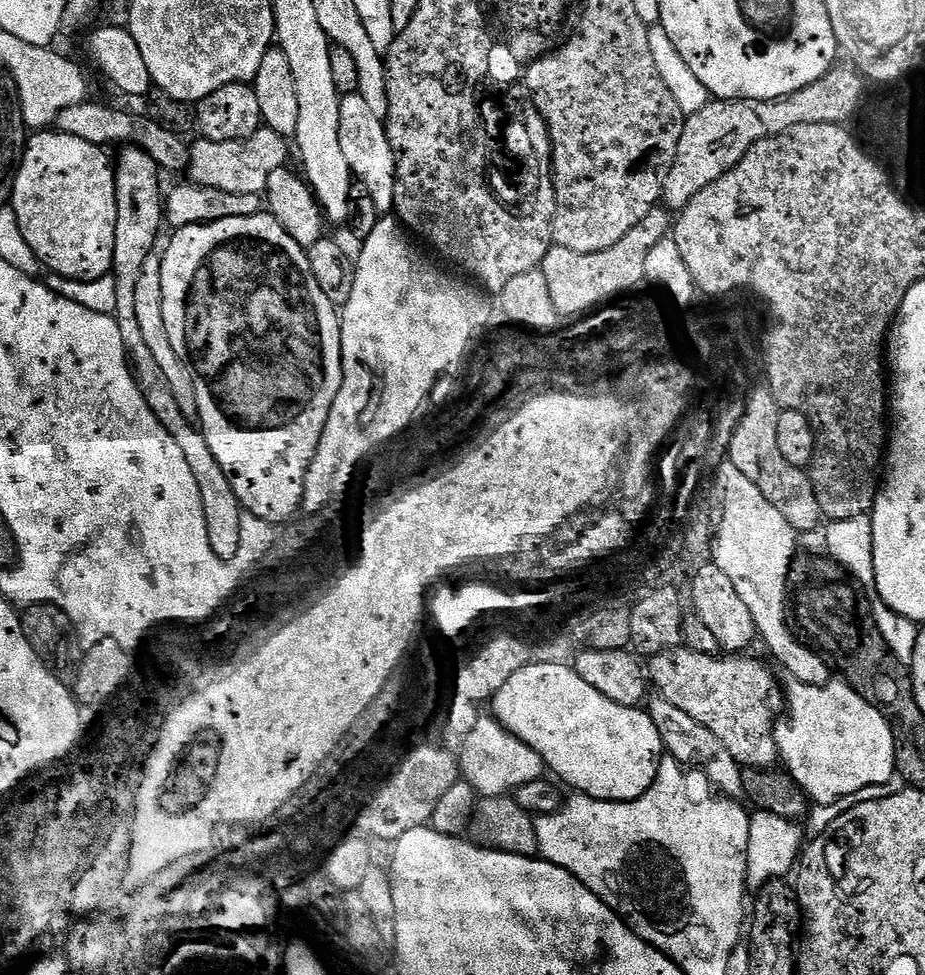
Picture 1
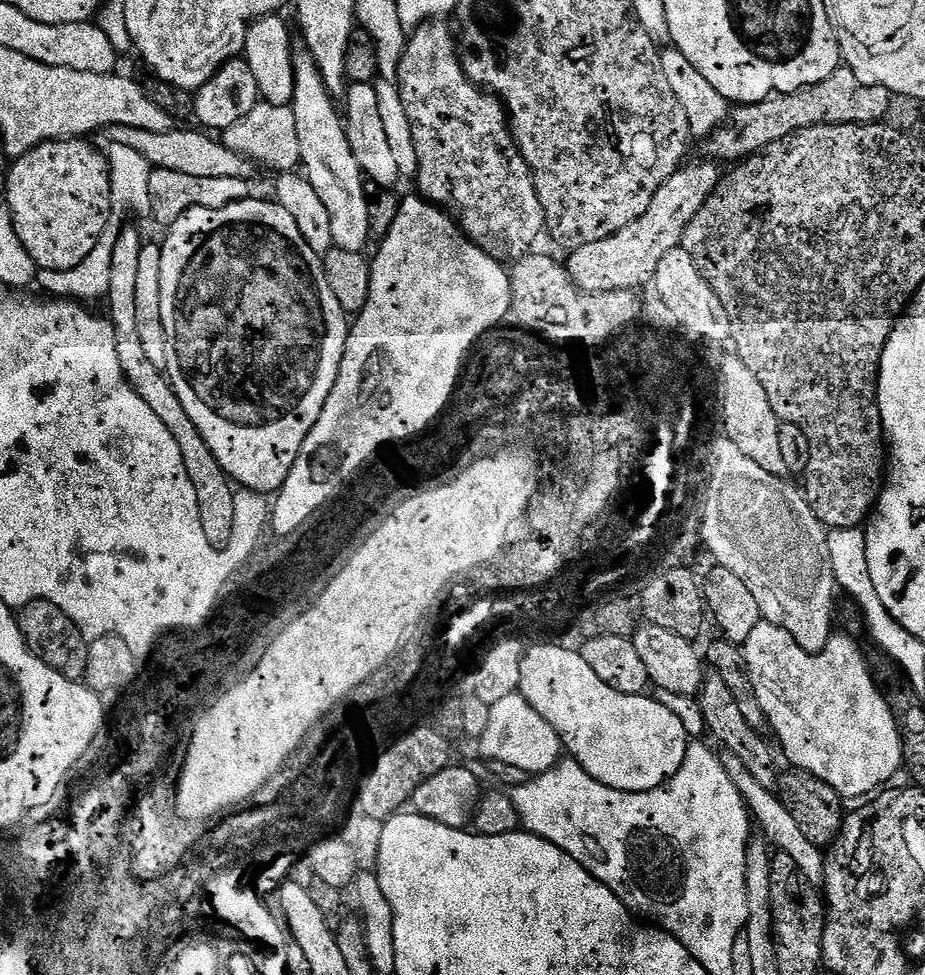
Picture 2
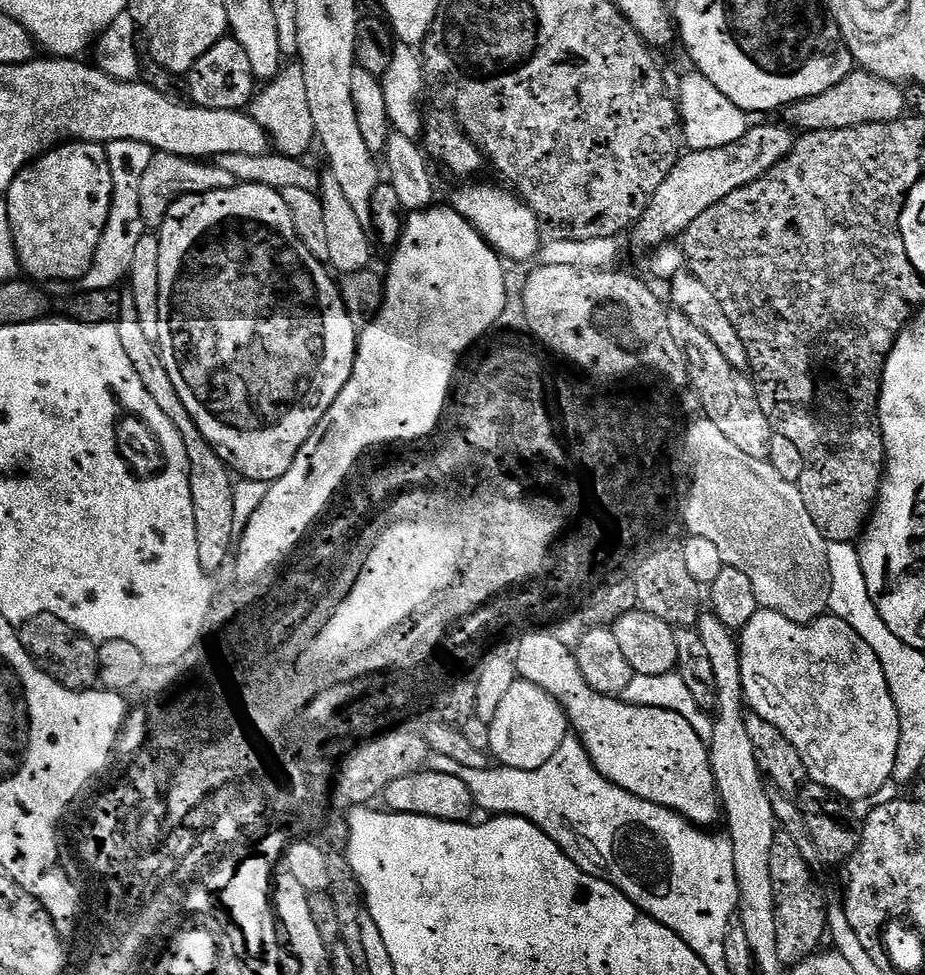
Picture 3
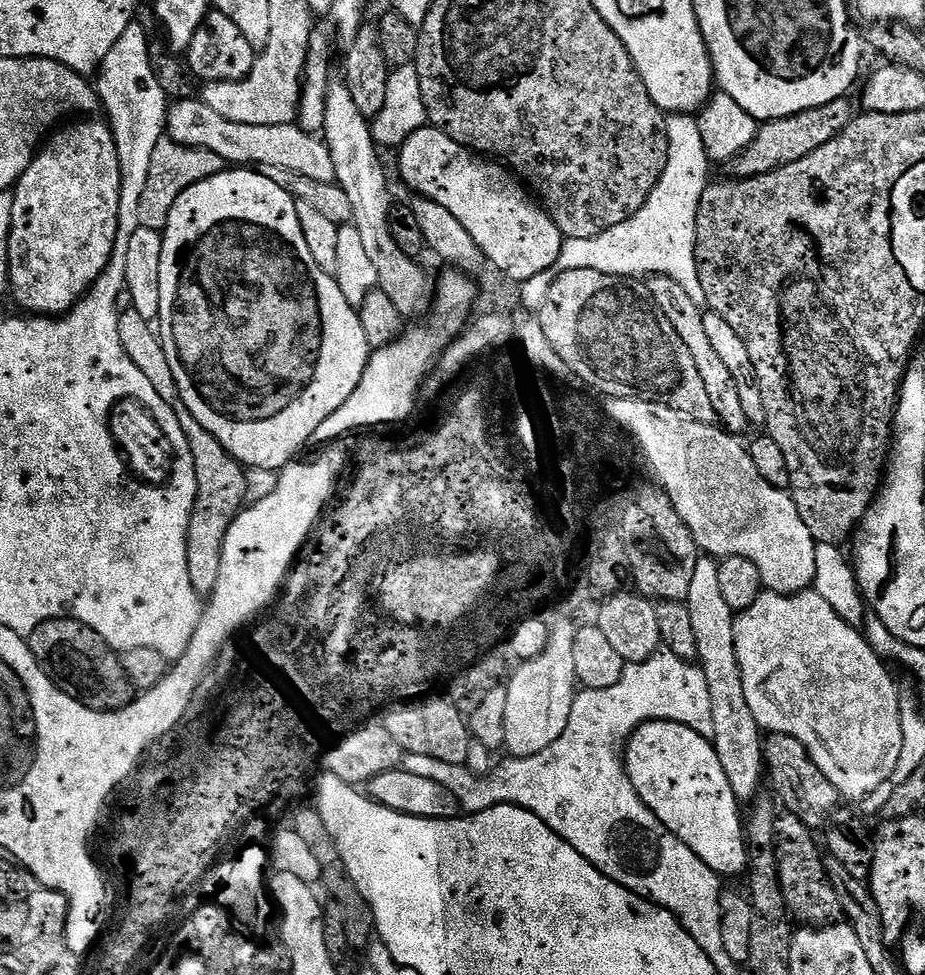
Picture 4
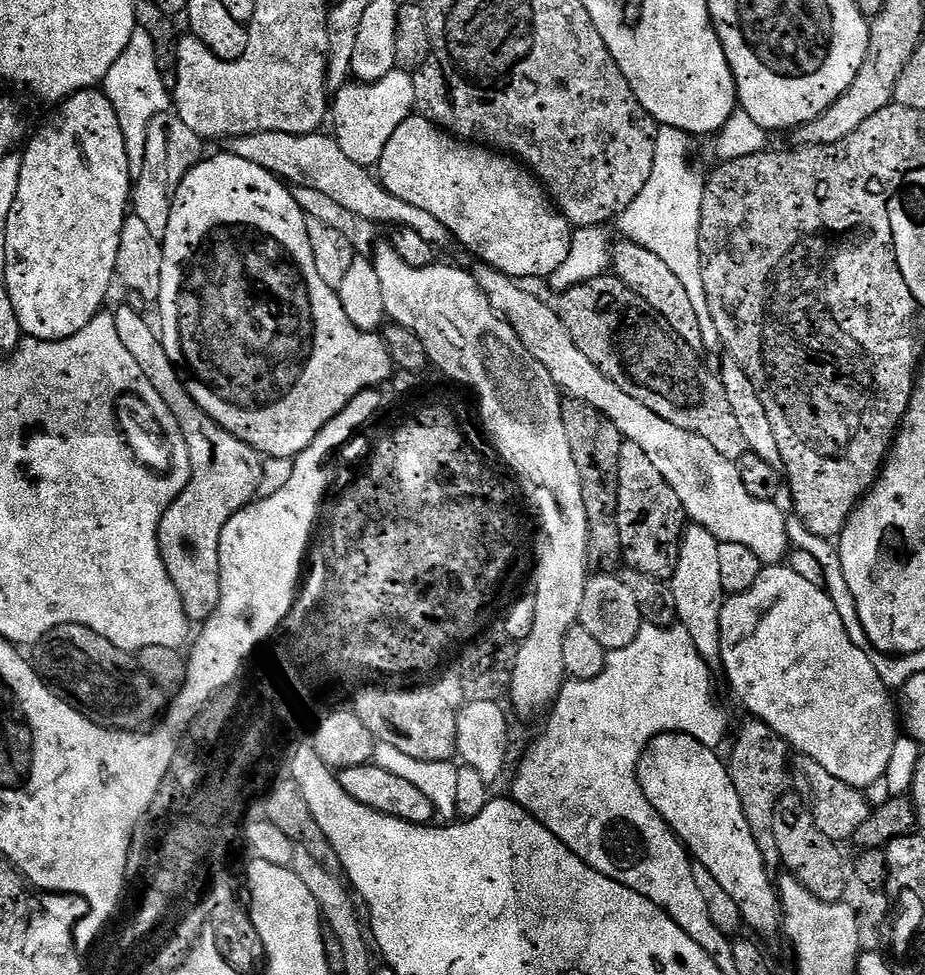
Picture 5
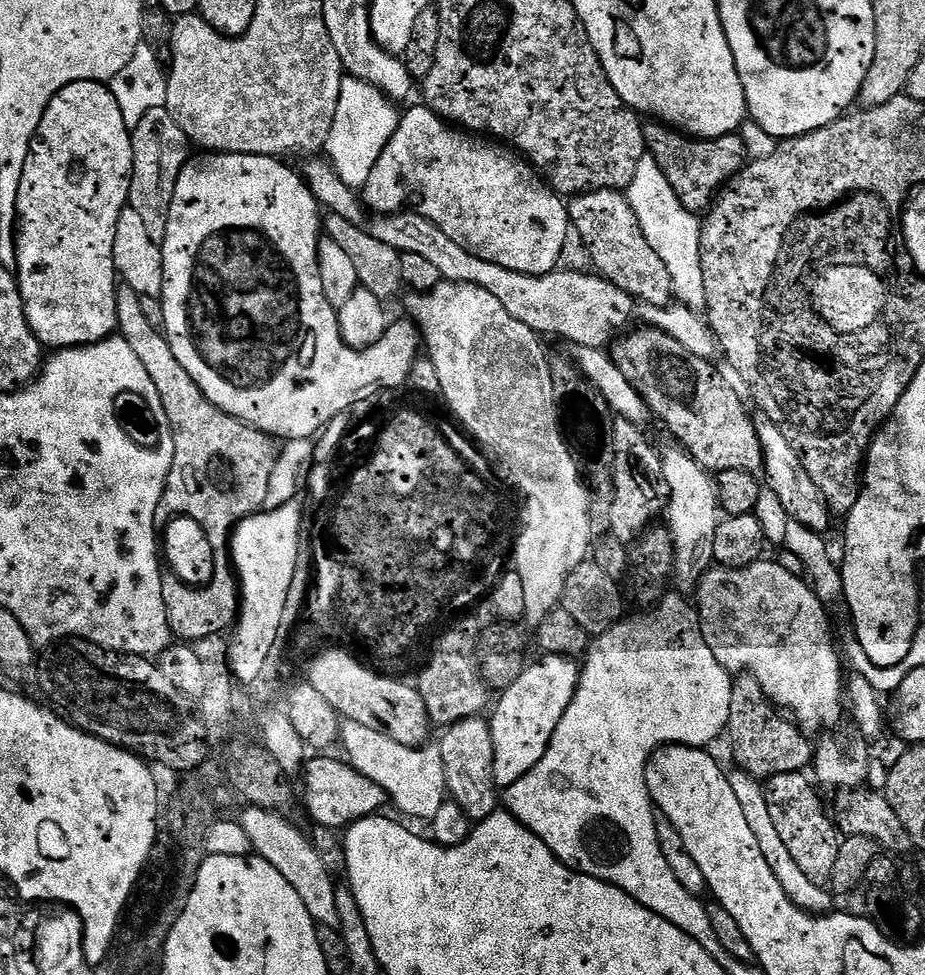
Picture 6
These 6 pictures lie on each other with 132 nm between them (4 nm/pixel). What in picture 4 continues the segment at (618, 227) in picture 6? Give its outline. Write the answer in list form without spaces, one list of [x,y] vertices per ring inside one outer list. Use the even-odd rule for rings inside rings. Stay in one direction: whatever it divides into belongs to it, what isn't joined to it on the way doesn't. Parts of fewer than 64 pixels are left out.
[[[665,276],[647,277],[646,291],[652,303],[659,310],[662,319],[676,331],[678,338],[686,346],[686,350],[690,350],[690,358],[694,358],[694,366],[698,368],[698,374],[702,374],[702,383],[706,386],[706,395],[710,398],[711,405],[714,406],[717,421],[729,433],[740,434],[743,428],[749,427],[748,419],[742,411],[742,402],[738,399],[738,386],[734,382],[734,374],[726,370],[722,357],[714,351],[714,346],[711,345],[710,338],[706,335],[701,305],[692,301],[686,295],[686,290],[678,286],[678,282]]]

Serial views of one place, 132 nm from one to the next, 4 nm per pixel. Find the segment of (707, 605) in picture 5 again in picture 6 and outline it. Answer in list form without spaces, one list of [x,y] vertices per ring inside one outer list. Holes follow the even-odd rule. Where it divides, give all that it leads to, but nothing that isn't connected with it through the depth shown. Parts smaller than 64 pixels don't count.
[[[675,447],[670,449],[668,453],[665,451],[662,456],[664,477],[668,483],[668,491],[670,493],[666,509],[666,527],[671,532],[672,541],[674,542],[674,554],[676,555],[675,583],[680,583],[681,586],[679,585],[679,587],[681,589],[689,588],[689,590],[692,590],[699,585],[701,578],[707,574],[708,569],[713,567],[714,534],[718,534],[718,526],[722,519],[722,509],[720,500],[716,496],[715,479],[710,475],[708,469],[702,467],[683,447]]]

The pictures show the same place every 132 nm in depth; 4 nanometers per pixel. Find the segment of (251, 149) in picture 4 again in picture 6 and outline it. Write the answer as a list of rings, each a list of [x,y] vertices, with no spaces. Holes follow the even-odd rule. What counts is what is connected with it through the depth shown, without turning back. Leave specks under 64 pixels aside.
[[[327,159],[305,160],[308,161],[305,162],[304,168],[302,167],[304,180],[308,183],[309,190],[316,195],[318,203],[328,212],[337,212],[339,216],[346,218],[346,222],[361,225],[374,238],[378,238],[378,242],[394,246],[398,253],[409,252],[427,258],[440,271],[444,280],[473,284],[482,286],[482,290],[490,290],[490,294],[494,294],[494,298],[498,298],[498,302],[502,302],[502,306],[506,306],[506,310],[510,310],[510,314],[514,314],[518,322],[530,326],[530,330],[534,330],[541,337],[561,336],[562,339],[569,340],[569,345],[572,346],[604,348],[617,333],[633,323],[632,311],[638,307],[637,301],[599,274],[587,276],[584,272],[557,270],[548,272],[545,276],[531,276],[506,270],[506,266],[494,266],[494,262],[486,262],[462,250],[458,242],[442,234],[439,224],[430,222],[417,212],[369,215],[357,189],[346,186],[346,182],[338,178]]]

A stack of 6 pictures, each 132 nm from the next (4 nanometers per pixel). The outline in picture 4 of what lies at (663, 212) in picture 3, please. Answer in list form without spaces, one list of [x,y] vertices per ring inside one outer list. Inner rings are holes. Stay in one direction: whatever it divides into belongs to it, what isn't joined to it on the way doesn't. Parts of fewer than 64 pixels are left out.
[[[841,98],[826,106],[818,106],[810,110],[802,110],[798,114],[790,114],[786,118],[763,121],[757,127],[756,137],[750,145],[745,146],[739,156],[727,161],[731,175],[737,180],[749,180],[762,174],[770,174],[782,166],[790,166],[790,162],[798,162],[798,158],[806,158],[806,154],[814,154],[818,146],[830,142],[852,120],[854,109],[851,99]]]

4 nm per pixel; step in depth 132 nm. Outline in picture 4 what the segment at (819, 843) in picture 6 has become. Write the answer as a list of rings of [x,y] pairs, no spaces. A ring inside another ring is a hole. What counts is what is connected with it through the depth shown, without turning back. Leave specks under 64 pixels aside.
[[[784,810],[777,815],[773,842],[776,843],[778,878],[791,919],[801,920],[799,923],[809,928],[823,928],[829,922],[839,921],[842,913],[838,895],[825,868],[821,845],[817,837],[815,840],[812,836],[815,836],[813,829],[806,827],[794,814]]]

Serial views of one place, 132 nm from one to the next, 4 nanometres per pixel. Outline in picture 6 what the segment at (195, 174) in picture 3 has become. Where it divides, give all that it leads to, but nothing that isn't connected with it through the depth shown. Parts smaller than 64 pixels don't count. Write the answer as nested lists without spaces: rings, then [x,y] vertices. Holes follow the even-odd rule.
[[[167,107],[150,110],[138,126],[131,129],[132,134],[132,181],[128,195],[128,207],[133,208],[146,222],[146,230],[154,242],[163,245],[166,238],[166,222],[170,214],[170,202],[174,198],[174,186],[185,164],[190,159],[190,141],[187,134],[174,122]]]

